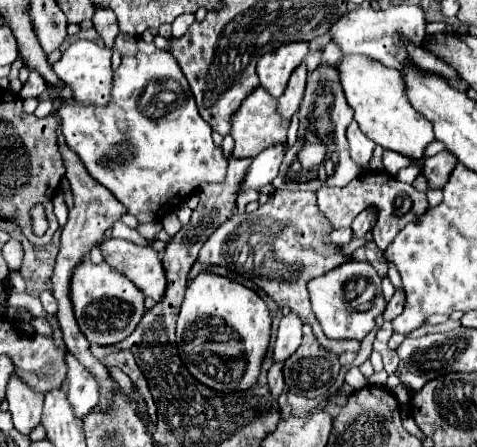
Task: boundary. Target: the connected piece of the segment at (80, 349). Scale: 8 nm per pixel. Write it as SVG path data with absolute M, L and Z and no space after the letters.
M58 124L58 130L56 130L56 138L58 138L58 146L62 150L62 158L64 158L64 164L66 164L66 178L70 182L70 188L72 188L72 194L74 194L74 208L70 210L68 214L68 222L66 226L62 228L62 242L60 242L60 252L56 256L56 264L54 264L54 274L50 278L52 282L52 294L58 302L58 324L62 328L62 338L66 342L66 348L70 354L74 354L78 358L78 362L96 378L98 386L100 386L100 402L96 406L98 412L106 412L112 404L114 404L114 392L118 388L116 380L110 376L108 368L96 360L90 352L90 342L84 338L84 334L78 330L78 324L74 322L74 312L72 312L72 306L70 306L70 296L68 296L68 290L70 290L70 270L74 270L74 266L84 258L84 252L90 252L96 244L96 240L100 240L104 236L104 232L122 216L126 214L126 208L114 198L114 194L110 194L110 190L106 190L102 184L98 184L86 170L86 166L82 164L82 160L78 158L76 152L72 152L66 142L64 142L64 136L62 136L62 128Z

